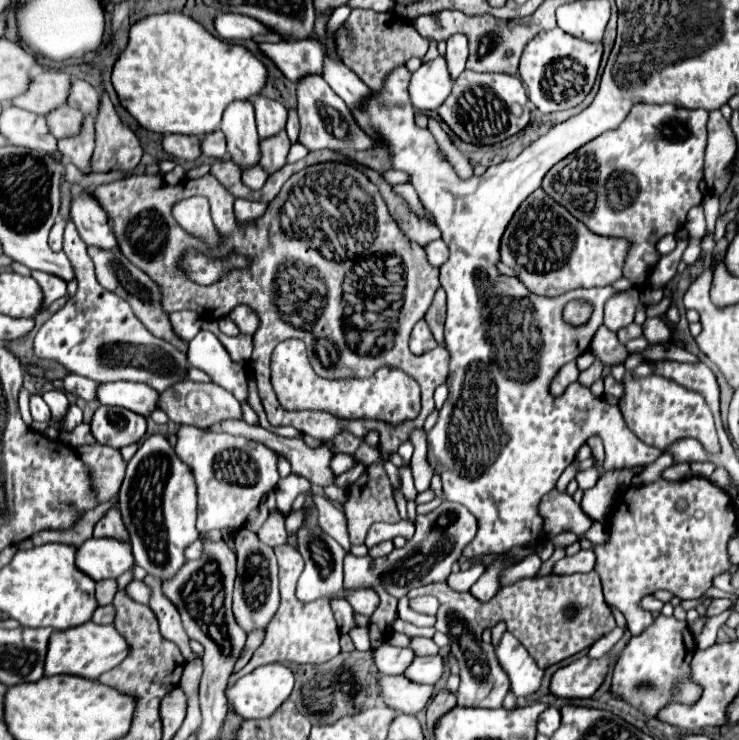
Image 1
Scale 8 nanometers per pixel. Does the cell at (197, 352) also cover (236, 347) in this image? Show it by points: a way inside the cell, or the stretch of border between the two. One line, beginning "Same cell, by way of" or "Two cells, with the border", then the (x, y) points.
Two cells, with the border (205, 327), (207, 331), (213, 332), (218, 337), (218, 340), (220, 340), (222, 346), (226, 348), (226, 352), (228, 352), (230, 358), (233, 360)

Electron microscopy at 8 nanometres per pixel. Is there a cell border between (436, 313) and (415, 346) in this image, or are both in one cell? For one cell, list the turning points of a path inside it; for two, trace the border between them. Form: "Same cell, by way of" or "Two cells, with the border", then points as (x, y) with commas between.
Two cells, with the border (425, 317), (426, 322), (428, 322), (430, 330), (432, 331), (434, 338), (436, 339), (436, 342), (439, 344)

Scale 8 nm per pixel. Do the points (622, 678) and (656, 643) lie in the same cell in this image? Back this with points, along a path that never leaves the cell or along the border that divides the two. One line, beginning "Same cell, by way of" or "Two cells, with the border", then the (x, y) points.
Same cell, by way of (654, 641)

